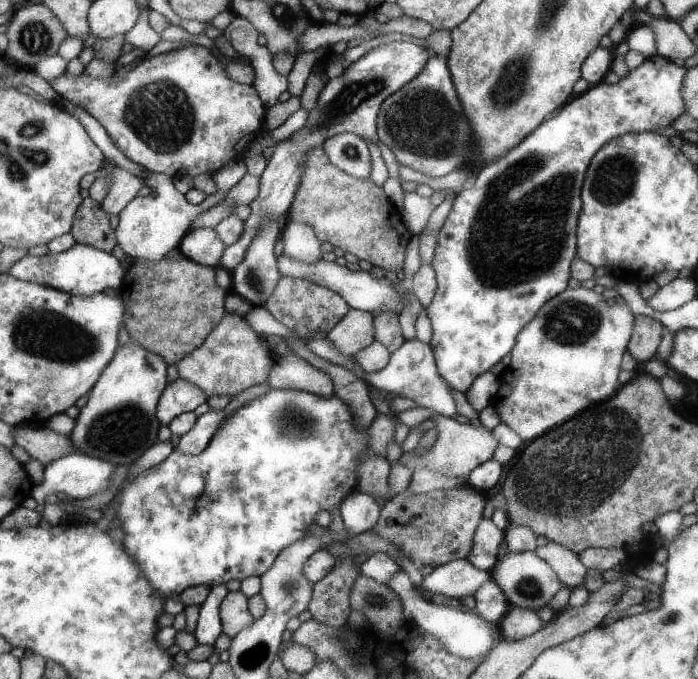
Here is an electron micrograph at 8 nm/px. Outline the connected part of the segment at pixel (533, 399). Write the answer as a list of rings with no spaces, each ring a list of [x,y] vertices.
[[[567,287],[561,294],[550,298],[538,310],[537,317],[518,334],[517,345],[510,354],[510,365],[501,374],[498,392],[492,402],[500,414],[501,424],[512,428],[525,445],[577,417],[590,402],[602,403],[613,397],[620,386],[620,362],[628,352],[634,324],[636,320],[627,302],[624,305],[610,304],[604,300],[603,294],[596,294],[592,289]]]

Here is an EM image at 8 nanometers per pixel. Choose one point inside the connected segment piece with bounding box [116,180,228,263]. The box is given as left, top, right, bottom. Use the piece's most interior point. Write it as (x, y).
(150, 226)

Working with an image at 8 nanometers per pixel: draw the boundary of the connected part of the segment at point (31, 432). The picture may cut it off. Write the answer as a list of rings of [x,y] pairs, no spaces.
[[[38,425],[36,429],[14,427],[14,440],[30,457],[40,461],[44,466],[78,451],[78,446],[70,440],[70,434],[59,434],[45,425]]]

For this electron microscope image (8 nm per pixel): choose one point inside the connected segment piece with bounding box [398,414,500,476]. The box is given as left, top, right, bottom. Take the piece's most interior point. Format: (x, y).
(459, 448)

